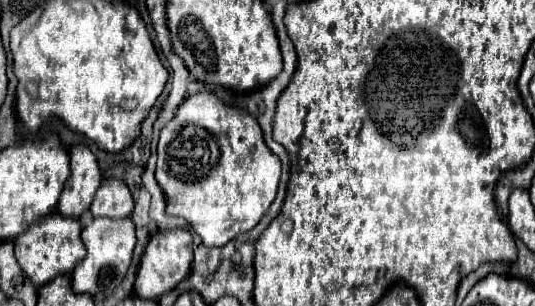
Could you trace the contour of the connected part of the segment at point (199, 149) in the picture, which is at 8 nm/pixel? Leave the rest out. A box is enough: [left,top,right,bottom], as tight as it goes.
[155,93,279,247]

